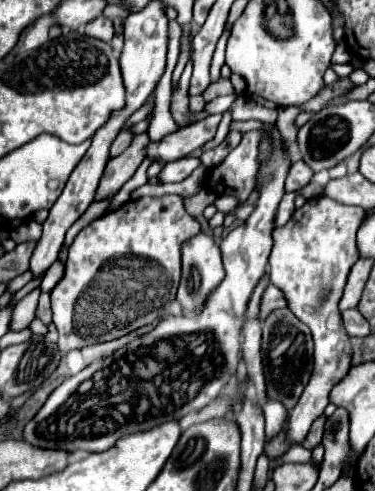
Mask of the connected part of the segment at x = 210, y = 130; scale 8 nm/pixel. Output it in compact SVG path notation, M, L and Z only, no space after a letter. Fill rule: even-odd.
M209 116L197 124L191 124L187 128L181 128L169 136L165 136L161 142L151 142L147 146L147 156L157 158L159 162L171 162L189 156L193 150L201 148L205 142L213 140L217 132L221 116Z

